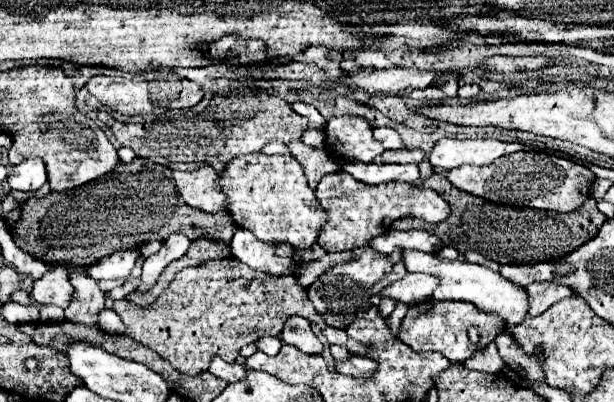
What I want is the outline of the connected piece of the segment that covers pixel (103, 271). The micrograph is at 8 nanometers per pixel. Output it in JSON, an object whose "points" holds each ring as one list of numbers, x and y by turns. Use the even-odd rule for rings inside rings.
{"points":[[133,249,111,253,109,257,97,261,93,267,89,267,89,275,95,279,125,281,125,279,129,279,129,275,135,267,135,259,137,259,137,253]]}

